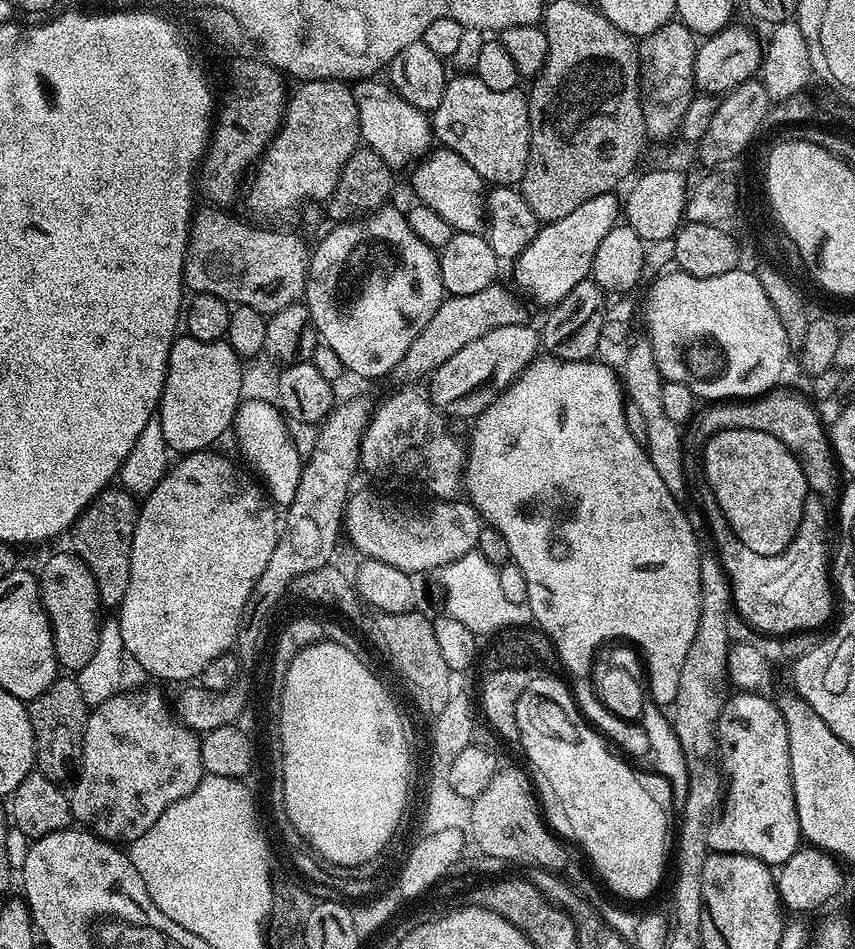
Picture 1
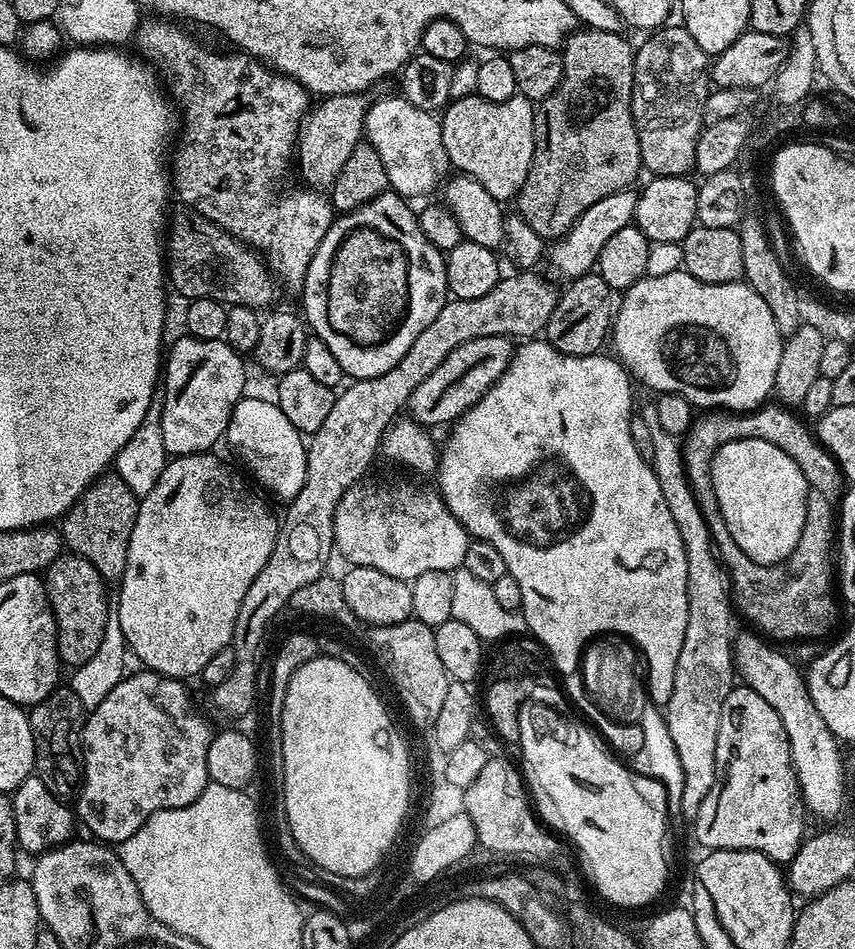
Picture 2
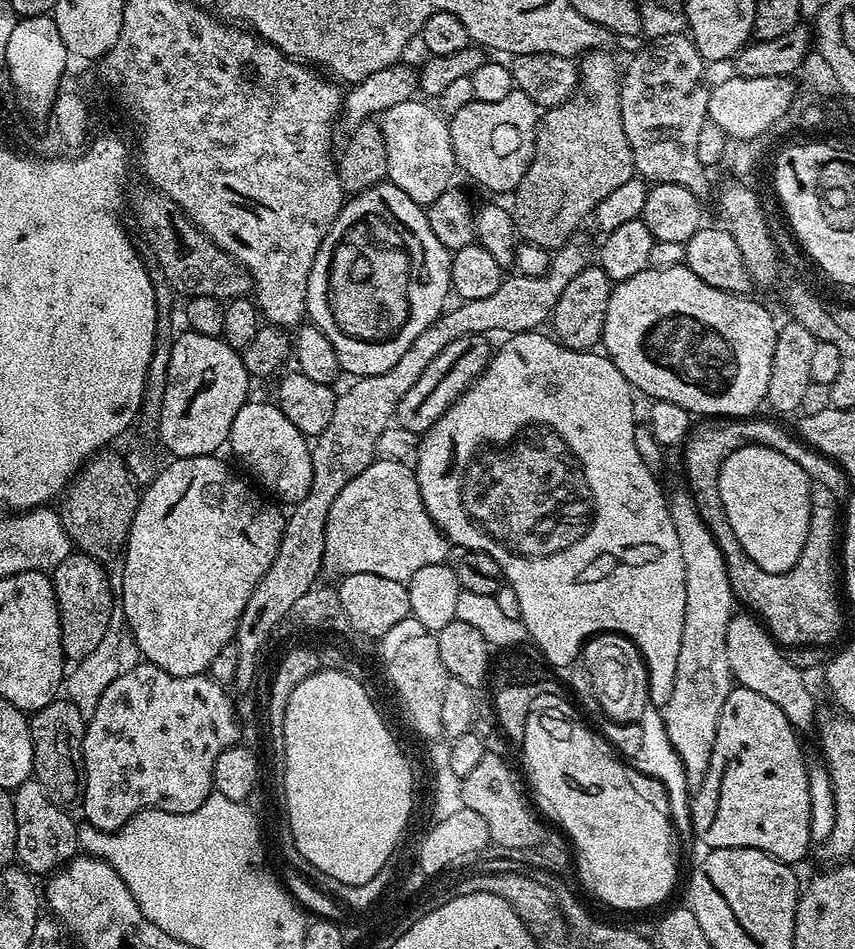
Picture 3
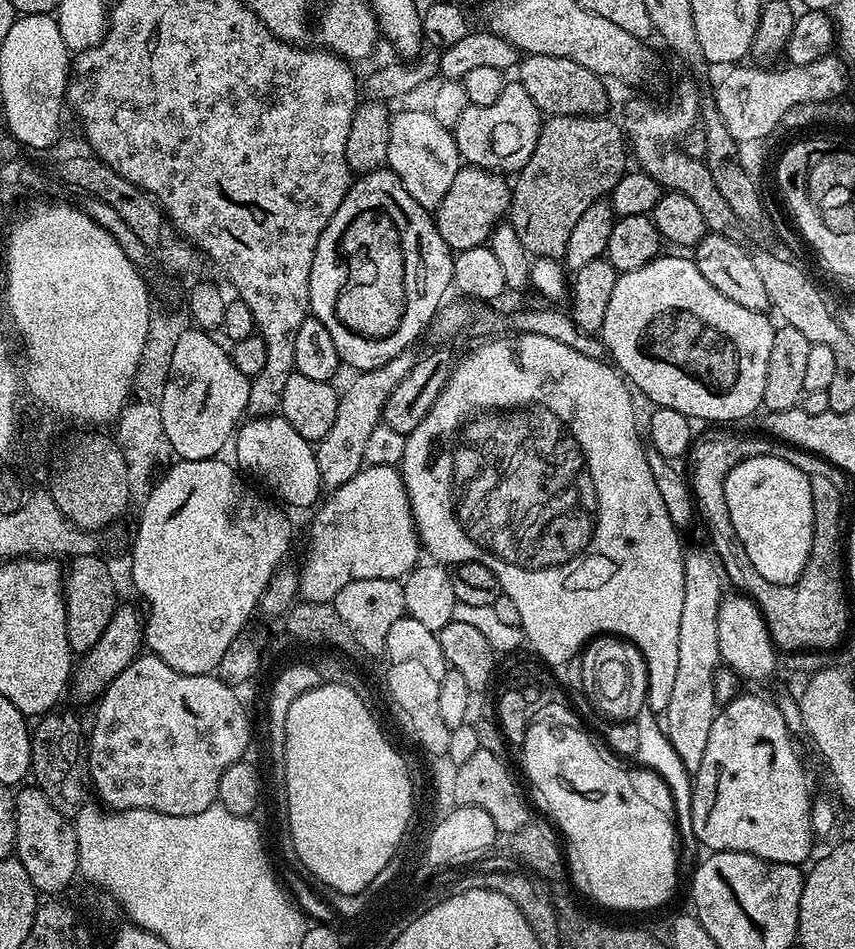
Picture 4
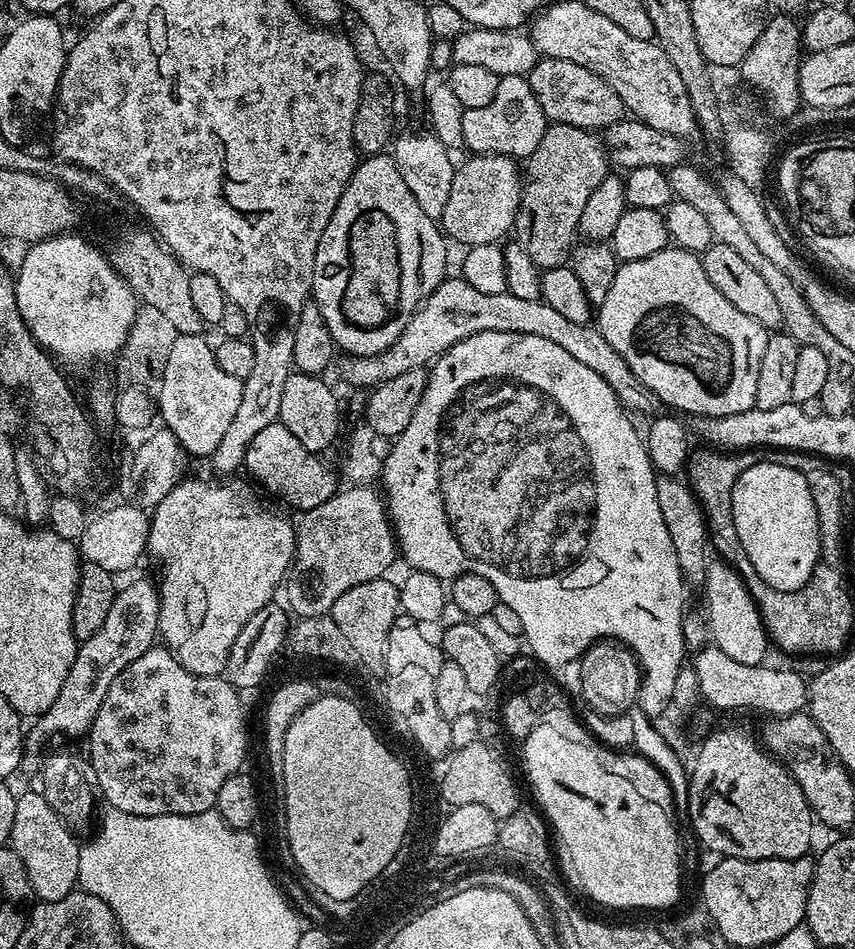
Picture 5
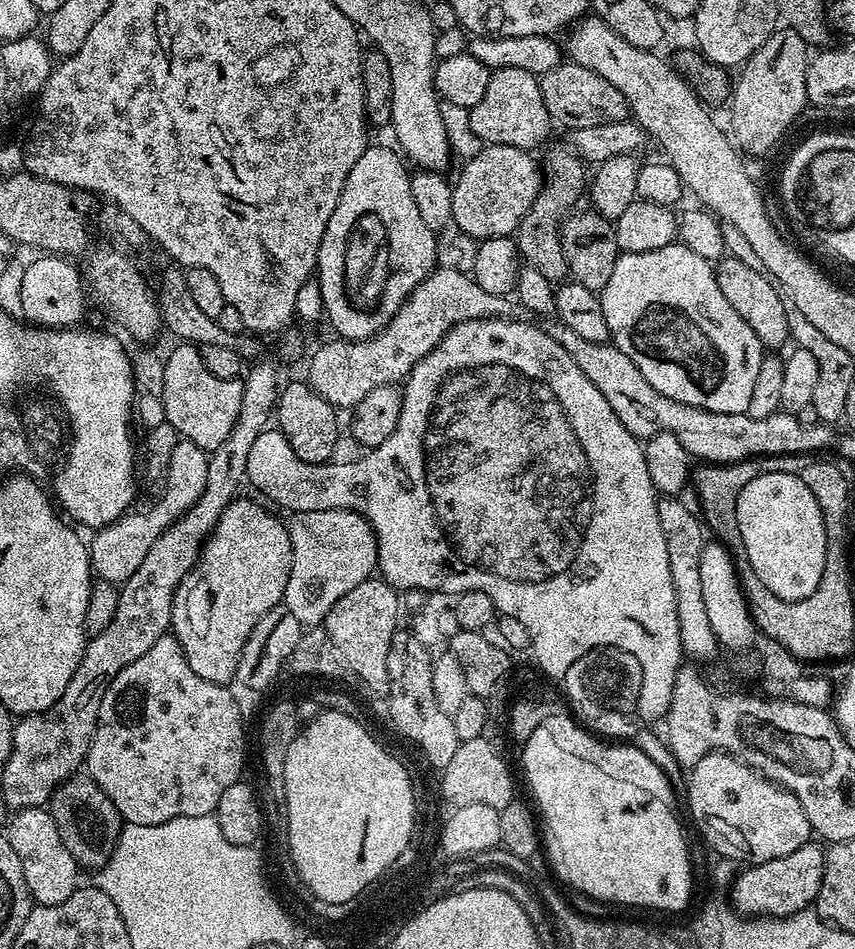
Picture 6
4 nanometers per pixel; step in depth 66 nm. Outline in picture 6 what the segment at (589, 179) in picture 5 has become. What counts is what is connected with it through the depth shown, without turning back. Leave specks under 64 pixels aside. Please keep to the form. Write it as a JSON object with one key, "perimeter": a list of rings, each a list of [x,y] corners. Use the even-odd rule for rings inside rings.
{"perimeter":[[[571,150],[563,151],[556,152],[549,158],[548,168],[546,164],[546,183],[541,187],[538,198],[532,203],[532,209],[526,213],[514,236],[523,263],[527,267],[537,268],[546,279],[553,282],[564,282],[569,279],[566,254],[562,252],[560,245],[560,225],[573,211],[572,203],[579,196],[583,197],[586,192],[585,161]]]}

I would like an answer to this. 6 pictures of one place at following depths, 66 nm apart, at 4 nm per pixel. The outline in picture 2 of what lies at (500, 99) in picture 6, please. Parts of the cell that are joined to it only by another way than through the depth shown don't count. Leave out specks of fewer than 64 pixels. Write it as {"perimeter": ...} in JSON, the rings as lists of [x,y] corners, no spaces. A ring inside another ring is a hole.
{"perimeter":[[[475,94],[452,100],[439,117],[449,165],[482,182],[496,200],[515,201],[532,165],[535,117],[533,101],[519,94],[506,102],[490,102]]]}

